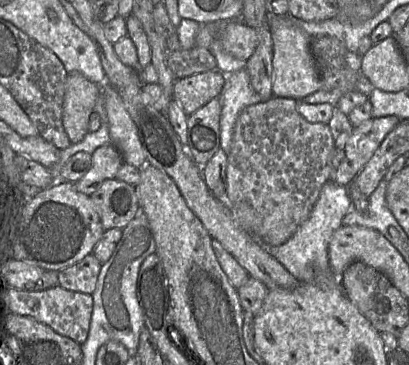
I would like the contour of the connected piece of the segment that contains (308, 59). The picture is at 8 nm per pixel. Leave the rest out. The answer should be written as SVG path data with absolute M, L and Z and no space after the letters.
M291 18L291 20L269 20L268 22L268 27L271 33L271 37L272 37L272 45L273 45L273 55L272 55L272 68L273 68L273 73L272 73L272 93L273 93L273 97L278 97L278 98L290 98L290 99L294 99L296 101L302 101L305 97L307 97L308 95L318 91L319 89L322 88L322 81L321 81L321 77L320 74L317 70L316 64L315 64L315 59L313 57L313 54L311 52L311 47L310 47L310 43L311 43L311 38L305 34L299 27L297 27L296 25L293 24L293 19L296 18Z

